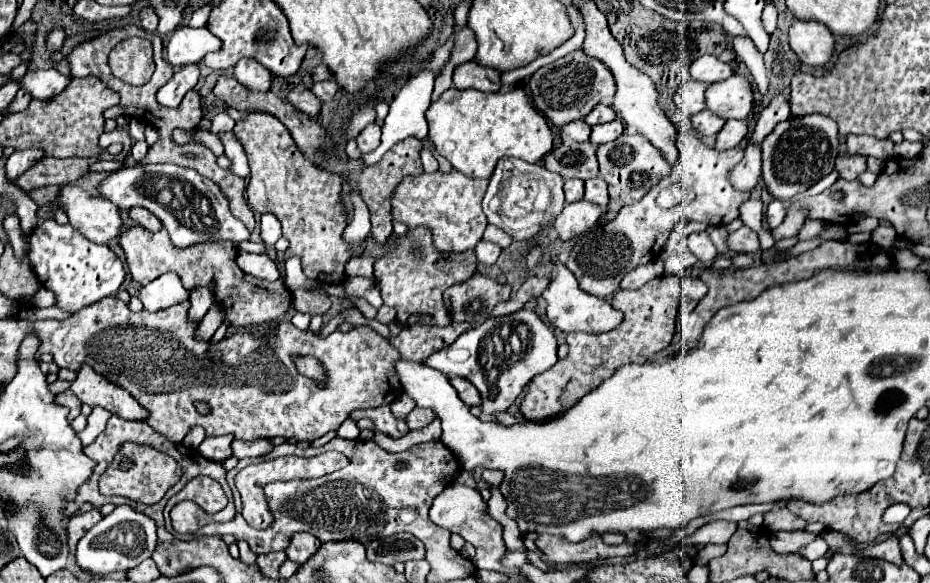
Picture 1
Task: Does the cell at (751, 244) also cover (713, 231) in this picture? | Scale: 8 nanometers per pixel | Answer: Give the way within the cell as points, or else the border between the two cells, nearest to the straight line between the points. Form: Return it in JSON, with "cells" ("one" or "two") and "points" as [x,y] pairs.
{"cells":"two","points":[[729,233],[728,237],[725,237],[725,245],[727,245],[730,254]]}

